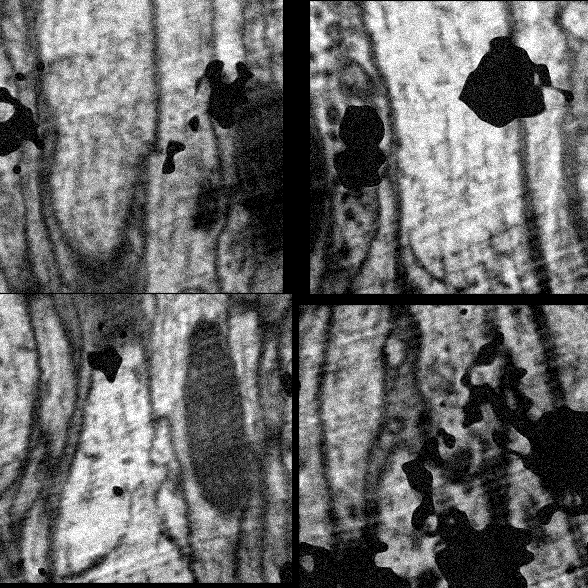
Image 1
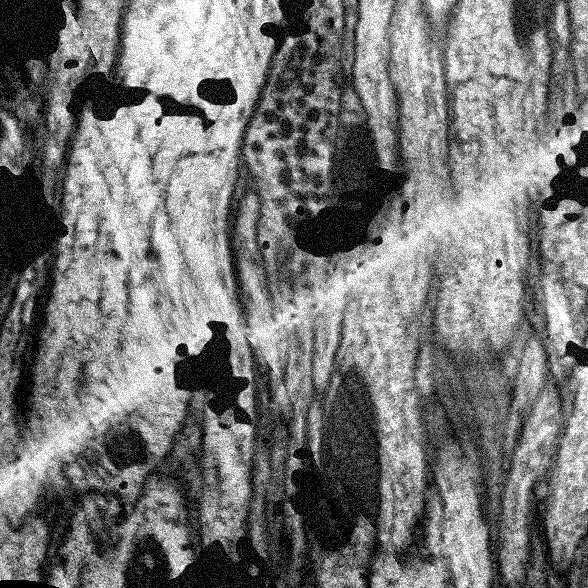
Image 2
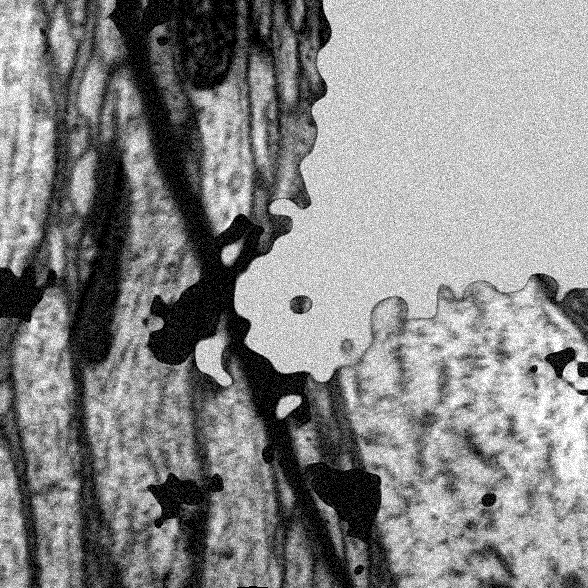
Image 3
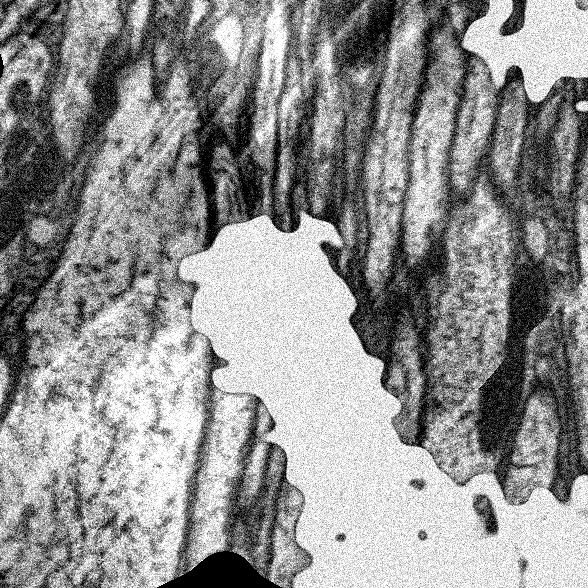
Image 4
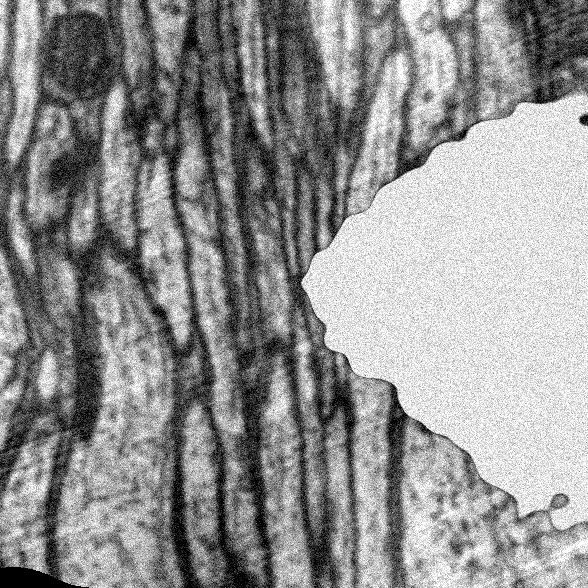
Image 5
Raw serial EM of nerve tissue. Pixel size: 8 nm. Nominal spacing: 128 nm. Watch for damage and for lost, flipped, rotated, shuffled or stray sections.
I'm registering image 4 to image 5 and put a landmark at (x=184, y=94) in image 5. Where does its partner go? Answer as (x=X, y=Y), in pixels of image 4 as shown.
(x=407, y=97)

